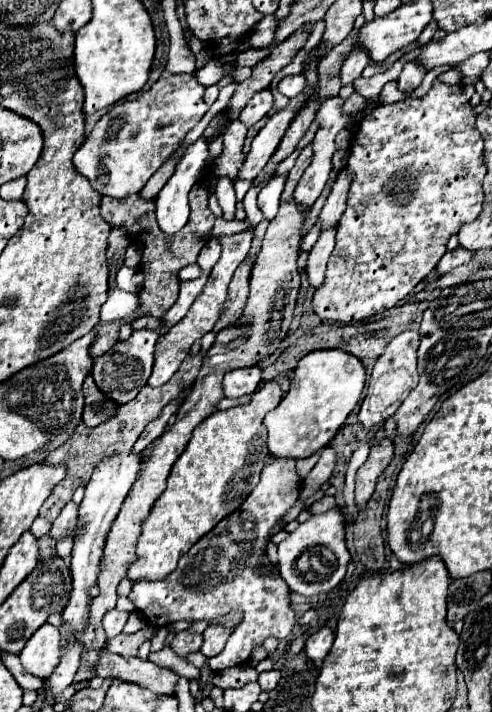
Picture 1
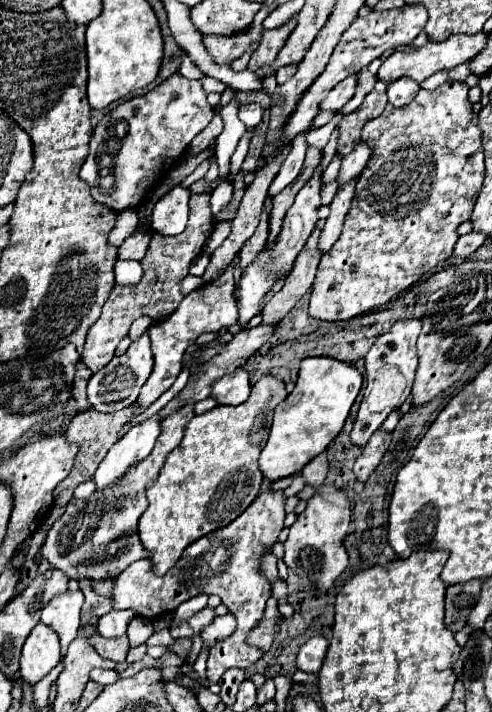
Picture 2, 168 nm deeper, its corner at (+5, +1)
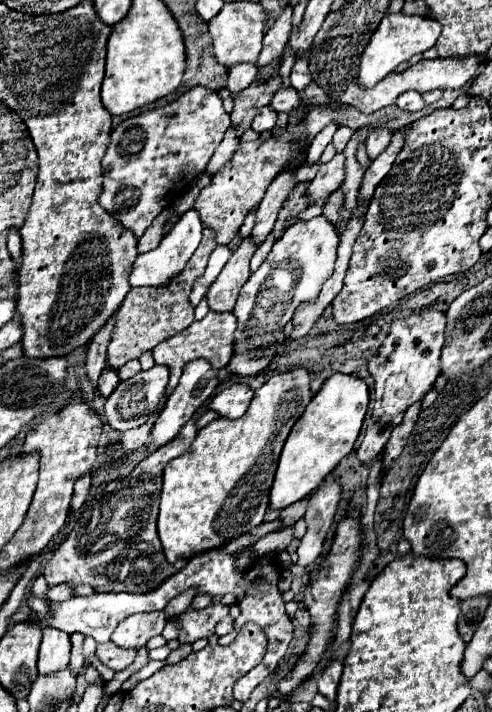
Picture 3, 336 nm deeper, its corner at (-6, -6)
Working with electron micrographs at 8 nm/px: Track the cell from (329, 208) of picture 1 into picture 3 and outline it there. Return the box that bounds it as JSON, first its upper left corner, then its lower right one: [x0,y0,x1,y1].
[367,126,393,160]

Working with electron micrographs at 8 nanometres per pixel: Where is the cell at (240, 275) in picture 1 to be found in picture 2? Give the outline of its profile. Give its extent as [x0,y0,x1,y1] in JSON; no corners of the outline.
[238,211,268,273]

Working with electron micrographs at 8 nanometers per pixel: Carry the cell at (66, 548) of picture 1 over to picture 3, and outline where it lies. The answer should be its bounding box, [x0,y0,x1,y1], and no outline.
[95,642,135,672]

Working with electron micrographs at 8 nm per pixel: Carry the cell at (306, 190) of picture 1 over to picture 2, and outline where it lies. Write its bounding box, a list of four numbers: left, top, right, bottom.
[236,165,322,325]

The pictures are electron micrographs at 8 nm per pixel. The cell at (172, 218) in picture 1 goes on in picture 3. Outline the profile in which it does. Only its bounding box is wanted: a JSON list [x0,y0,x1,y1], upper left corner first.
[129,210,203,288]

